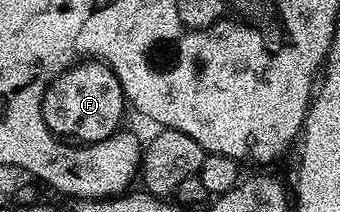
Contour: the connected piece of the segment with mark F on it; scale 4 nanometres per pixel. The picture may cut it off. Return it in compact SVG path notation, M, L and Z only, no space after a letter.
M83 60L65 70L46 89L42 101L42 119L54 135L78 144L87 144L112 137L123 125L122 109L127 109L127 106L114 69L101 60Z

